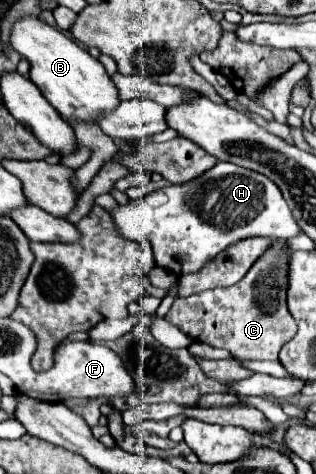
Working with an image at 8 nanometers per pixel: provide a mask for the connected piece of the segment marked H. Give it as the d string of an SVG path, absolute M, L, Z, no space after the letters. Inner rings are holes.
M218 162L210 172L198 176L198 180L190 180L190 184L166 186L164 194L166 202L160 206L150 206L144 198L130 200L126 206L118 206L112 218L122 236L150 242L156 264L178 276L202 268L216 252L240 238L268 236L288 240L300 232L280 188L270 178L230 162ZM214 188L220 190L220 196L216 202L208 202L208 192Z

